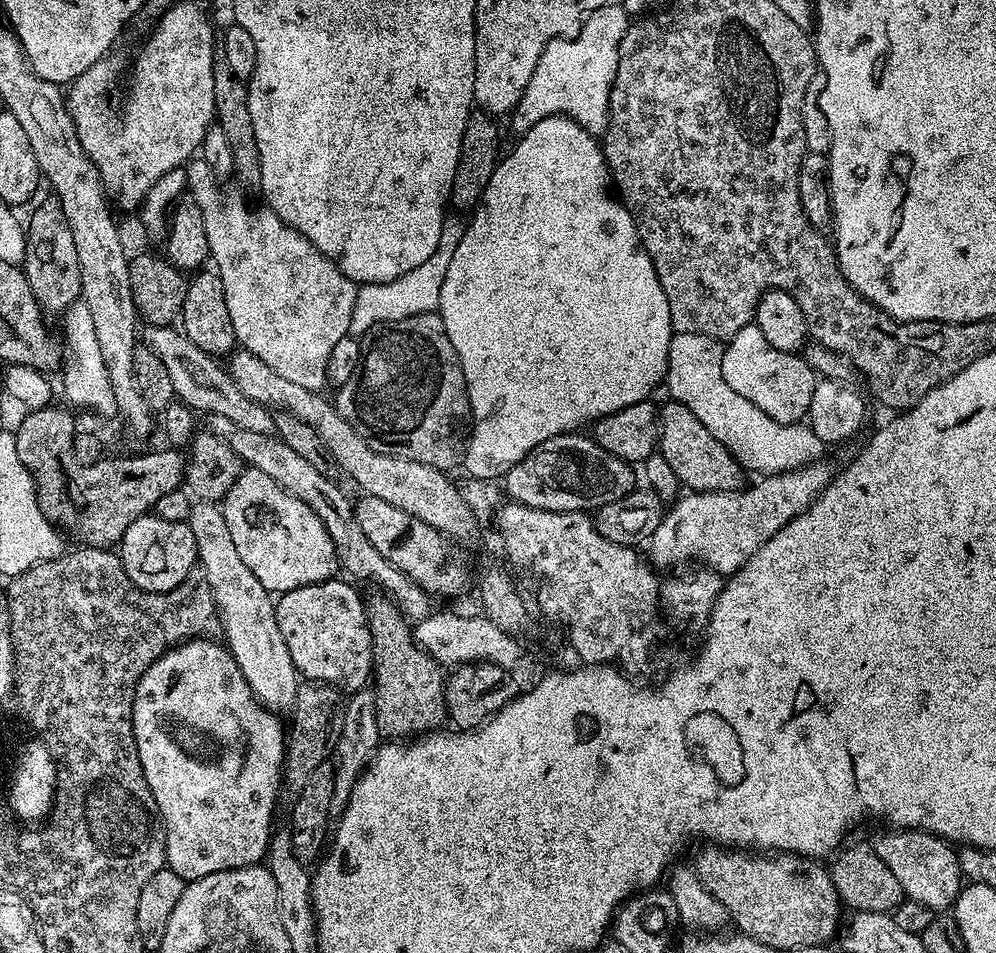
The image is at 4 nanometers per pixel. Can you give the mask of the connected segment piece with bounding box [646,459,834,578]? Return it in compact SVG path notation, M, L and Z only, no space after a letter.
M818 459L794 472L765 476L757 479L758 482L753 488L748 486L734 492L689 491L684 494L688 496L681 495L665 511L658 530L654 530L654 534L648 539L647 559L660 570L676 570L679 569L676 568L679 564L684 564L687 560L700 560L696 562L720 573L721 577L727 578L733 575L760 547L770 542L770 538L774 538L774 534L778 534L782 526L786 526L795 516L805 512L813 500L832 482L834 468L824 463L823 459Z

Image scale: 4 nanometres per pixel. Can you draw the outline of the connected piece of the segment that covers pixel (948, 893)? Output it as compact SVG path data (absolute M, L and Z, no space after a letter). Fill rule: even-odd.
M888 830L885 836L874 841L874 847L878 858L882 858L894 878L898 878L907 899L930 906L936 914L955 905L966 877L960 868L957 849L949 841L927 830Z

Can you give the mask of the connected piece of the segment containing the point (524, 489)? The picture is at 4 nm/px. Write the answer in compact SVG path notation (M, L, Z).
M569 434L566 436L555 436L536 447L535 452L526 454L522 462L510 466L510 470L502 478L502 488L508 492L513 501L525 504L538 510L550 510L551 512L588 512L606 506L610 502L618 502L630 491L628 479L634 472L633 465L627 460L610 454L591 435Z

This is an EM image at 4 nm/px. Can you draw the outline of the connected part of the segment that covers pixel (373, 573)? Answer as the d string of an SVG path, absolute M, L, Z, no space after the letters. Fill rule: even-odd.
M221 414L209 415L206 421L208 421L207 431L226 446L230 446L230 450L234 450L234 454L238 454L238 458L247 467L262 470L266 478L274 478L278 486L285 488L294 498L306 502L306 506L310 506L310 510L318 514L322 526L326 526L326 534L330 534L336 547L339 567L345 568L349 572L347 573L349 577L357 576L360 580L373 580L380 587L377 589L387 593L409 621L419 622L431 615L434 611L433 597L422 586L415 584L409 576L402 574L402 570L386 562L386 558L382 558L382 554L378 554L378 550L374 550L374 546L366 542L366 534L362 534L362 526L358 526L356 521L353 501L351 499L348 501L347 494L327 476L329 474L327 471L310 466L306 458L294 454L294 450L290 450L290 446L286 446L286 442L282 442L275 434L258 434L257 431L246 430L245 427L238 426Z

